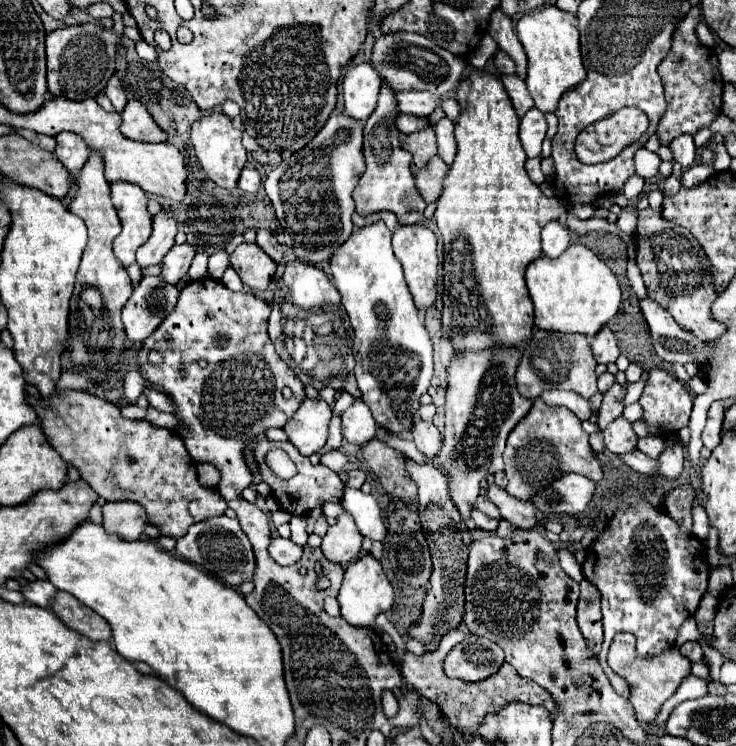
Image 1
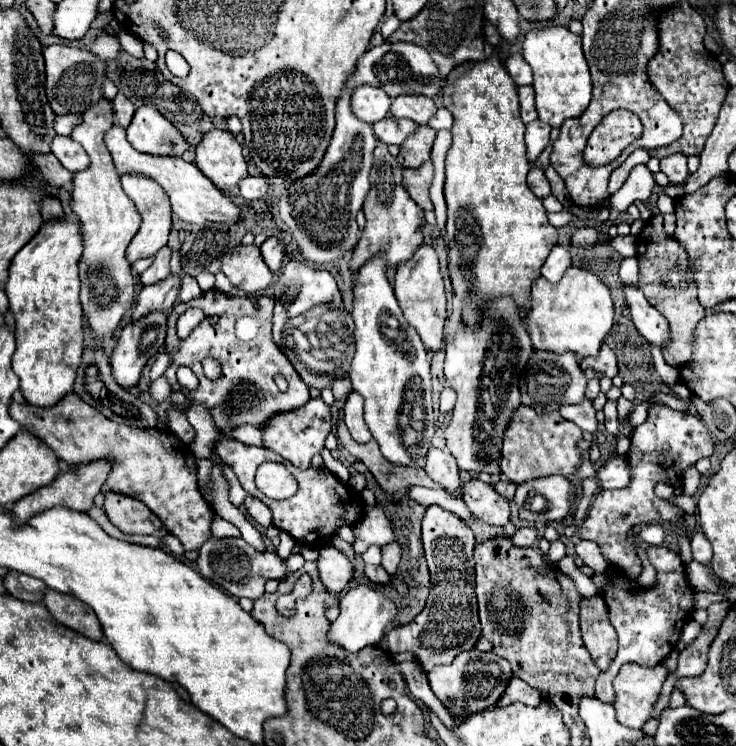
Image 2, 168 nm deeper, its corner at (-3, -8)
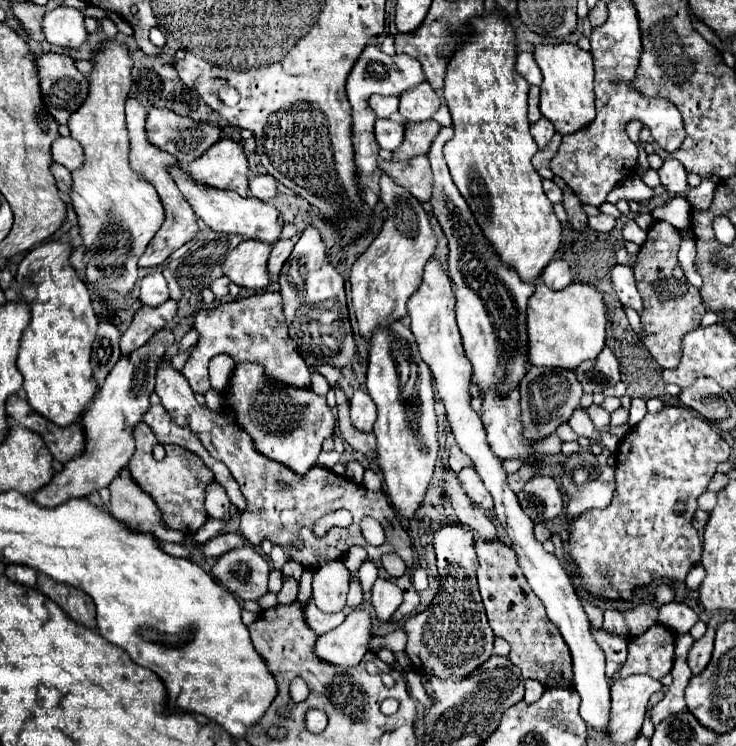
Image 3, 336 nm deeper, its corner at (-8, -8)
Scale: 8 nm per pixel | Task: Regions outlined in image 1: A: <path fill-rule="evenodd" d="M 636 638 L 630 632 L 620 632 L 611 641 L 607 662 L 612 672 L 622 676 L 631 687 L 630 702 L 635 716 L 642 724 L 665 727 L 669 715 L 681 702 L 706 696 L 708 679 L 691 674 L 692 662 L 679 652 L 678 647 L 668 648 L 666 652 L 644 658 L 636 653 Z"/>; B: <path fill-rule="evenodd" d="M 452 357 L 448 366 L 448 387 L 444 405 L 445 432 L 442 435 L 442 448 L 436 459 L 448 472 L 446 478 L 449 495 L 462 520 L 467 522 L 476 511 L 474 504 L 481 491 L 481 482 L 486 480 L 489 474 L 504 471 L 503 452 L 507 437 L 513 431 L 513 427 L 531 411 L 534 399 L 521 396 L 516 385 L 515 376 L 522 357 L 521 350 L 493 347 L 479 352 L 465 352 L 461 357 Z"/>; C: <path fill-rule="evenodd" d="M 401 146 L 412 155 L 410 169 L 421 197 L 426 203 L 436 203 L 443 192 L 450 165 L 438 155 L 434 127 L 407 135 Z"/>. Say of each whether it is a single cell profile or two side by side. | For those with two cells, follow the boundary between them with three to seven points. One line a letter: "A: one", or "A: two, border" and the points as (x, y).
A: two, border (692, 675), (688, 675), (662, 704), (653, 724)
B: one
C: two, border (437, 155), (425, 165), (414, 173)

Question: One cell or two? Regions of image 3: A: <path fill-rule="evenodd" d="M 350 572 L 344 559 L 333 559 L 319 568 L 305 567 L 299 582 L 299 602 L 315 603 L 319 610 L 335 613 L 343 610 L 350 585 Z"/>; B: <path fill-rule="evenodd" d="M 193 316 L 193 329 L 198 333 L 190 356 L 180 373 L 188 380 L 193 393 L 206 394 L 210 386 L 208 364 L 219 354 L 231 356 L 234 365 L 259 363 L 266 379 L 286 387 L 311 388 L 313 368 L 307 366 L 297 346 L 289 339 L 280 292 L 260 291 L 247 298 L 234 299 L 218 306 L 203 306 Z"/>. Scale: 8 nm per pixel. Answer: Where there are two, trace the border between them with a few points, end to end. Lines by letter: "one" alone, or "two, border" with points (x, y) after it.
A: two, border (314, 569), (311, 581), (311, 602)
B: one

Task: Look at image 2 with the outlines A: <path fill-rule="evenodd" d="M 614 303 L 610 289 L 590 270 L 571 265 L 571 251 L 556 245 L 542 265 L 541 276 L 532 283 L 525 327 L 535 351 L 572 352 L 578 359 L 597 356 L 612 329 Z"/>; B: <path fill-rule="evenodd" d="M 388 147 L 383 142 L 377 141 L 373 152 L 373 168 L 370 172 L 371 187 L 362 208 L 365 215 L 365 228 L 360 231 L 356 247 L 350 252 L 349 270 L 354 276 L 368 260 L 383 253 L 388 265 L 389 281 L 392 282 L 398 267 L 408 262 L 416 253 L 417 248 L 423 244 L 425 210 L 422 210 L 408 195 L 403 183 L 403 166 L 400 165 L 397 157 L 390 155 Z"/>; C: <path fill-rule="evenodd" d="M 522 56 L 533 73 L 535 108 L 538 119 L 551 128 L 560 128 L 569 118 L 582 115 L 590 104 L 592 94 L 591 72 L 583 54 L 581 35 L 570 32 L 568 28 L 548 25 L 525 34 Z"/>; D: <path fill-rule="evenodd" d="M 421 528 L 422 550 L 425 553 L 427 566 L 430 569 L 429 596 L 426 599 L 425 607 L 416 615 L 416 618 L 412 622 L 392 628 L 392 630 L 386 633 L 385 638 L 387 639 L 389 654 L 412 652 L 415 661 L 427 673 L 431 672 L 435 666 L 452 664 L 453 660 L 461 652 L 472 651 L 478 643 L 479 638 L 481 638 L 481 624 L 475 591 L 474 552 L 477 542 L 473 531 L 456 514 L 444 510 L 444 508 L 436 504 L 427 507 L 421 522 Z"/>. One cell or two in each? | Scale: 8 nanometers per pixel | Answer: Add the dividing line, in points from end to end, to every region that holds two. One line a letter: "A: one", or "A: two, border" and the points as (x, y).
A: two, border (571, 265), (555, 283), (541, 276)
B: one
C: one
D: one

